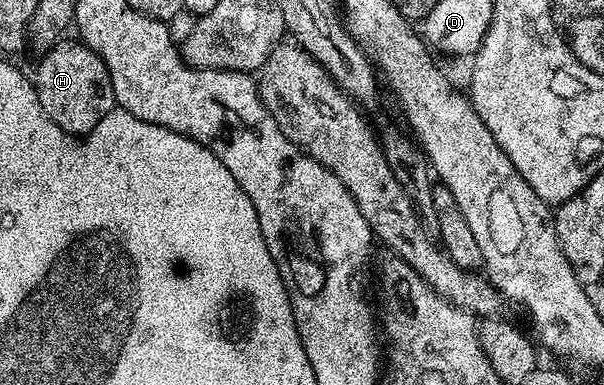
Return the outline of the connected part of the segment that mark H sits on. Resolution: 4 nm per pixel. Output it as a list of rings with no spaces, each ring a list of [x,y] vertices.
[[[75,38],[67,39],[60,39],[59,43],[38,57],[39,65],[35,68],[35,76],[33,72],[33,83],[45,114],[49,114],[61,130],[70,132],[72,136],[82,136],[92,132],[105,114],[116,107],[113,82],[105,62],[101,62],[90,46]]]

